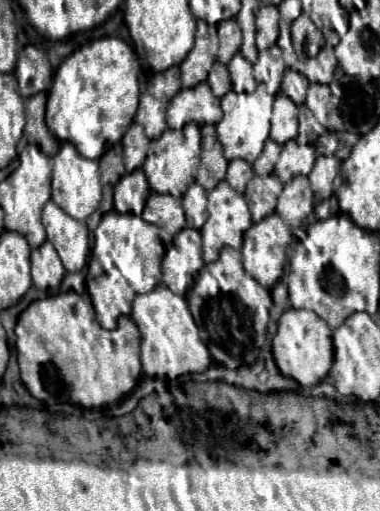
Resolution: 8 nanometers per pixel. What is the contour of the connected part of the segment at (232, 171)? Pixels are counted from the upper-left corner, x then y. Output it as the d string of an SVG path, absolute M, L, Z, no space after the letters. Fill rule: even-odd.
M231 160L225 180L229 182L229 186L233 190L237 190L239 194L243 194L247 182L251 180L251 176L253 176L253 168L251 168L249 162L245 162L245 160Z

